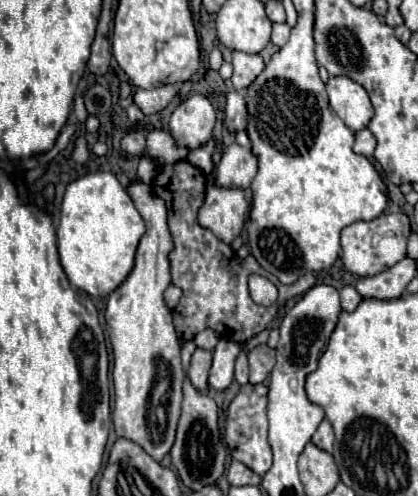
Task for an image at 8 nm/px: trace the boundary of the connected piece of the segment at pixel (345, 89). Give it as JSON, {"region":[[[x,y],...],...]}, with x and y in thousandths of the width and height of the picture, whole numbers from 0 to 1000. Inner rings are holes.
{"region":[[[792,155],[782,167],[782,188],[797,224],[844,268],[878,256],[892,236],[892,216],[878,183],[859,167],[835,155]]]}

